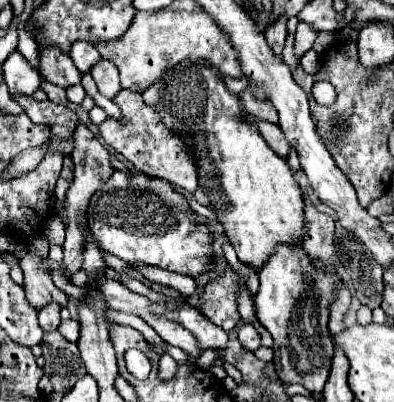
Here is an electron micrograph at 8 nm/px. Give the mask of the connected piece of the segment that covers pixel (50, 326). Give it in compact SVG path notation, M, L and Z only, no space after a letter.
M47 303L41 311L39 311L39 325L43 327L43 331L53 331L59 327L59 303Z

